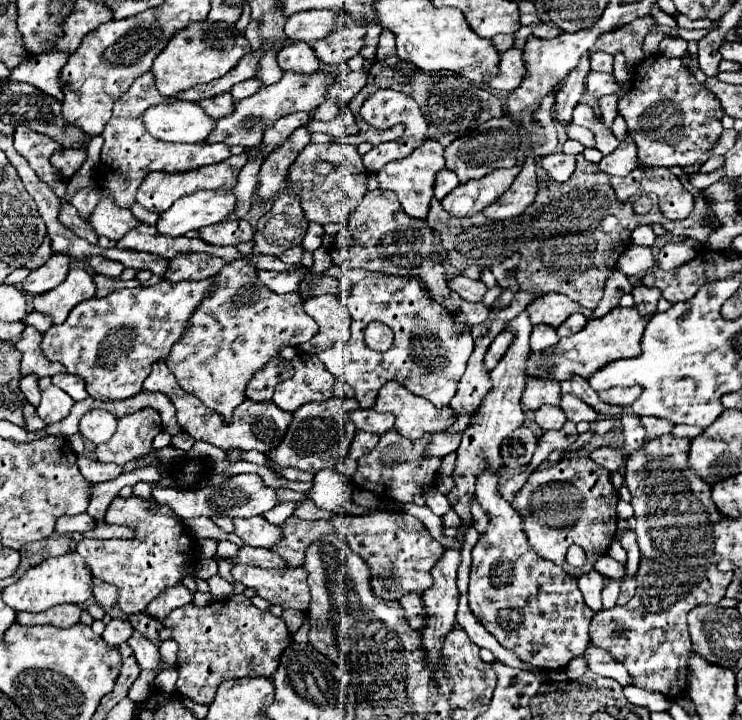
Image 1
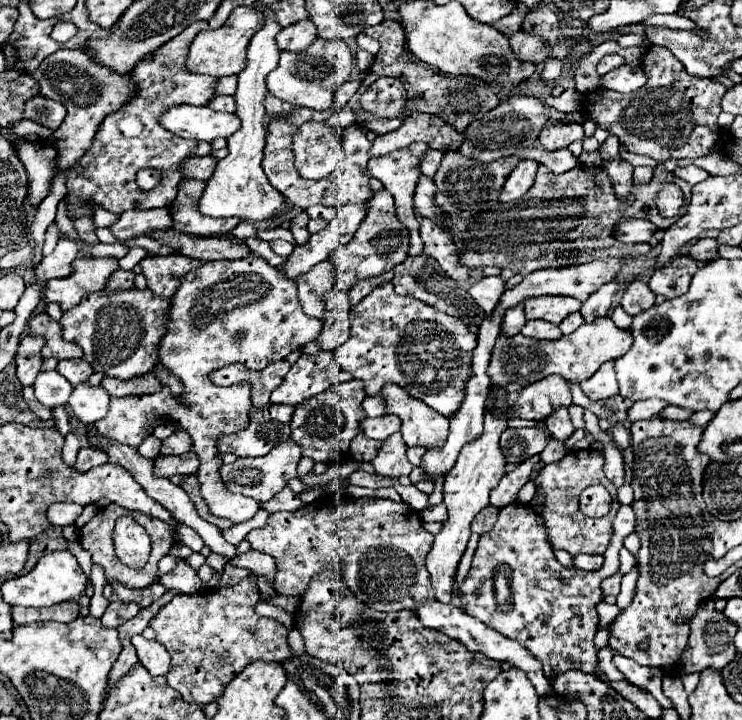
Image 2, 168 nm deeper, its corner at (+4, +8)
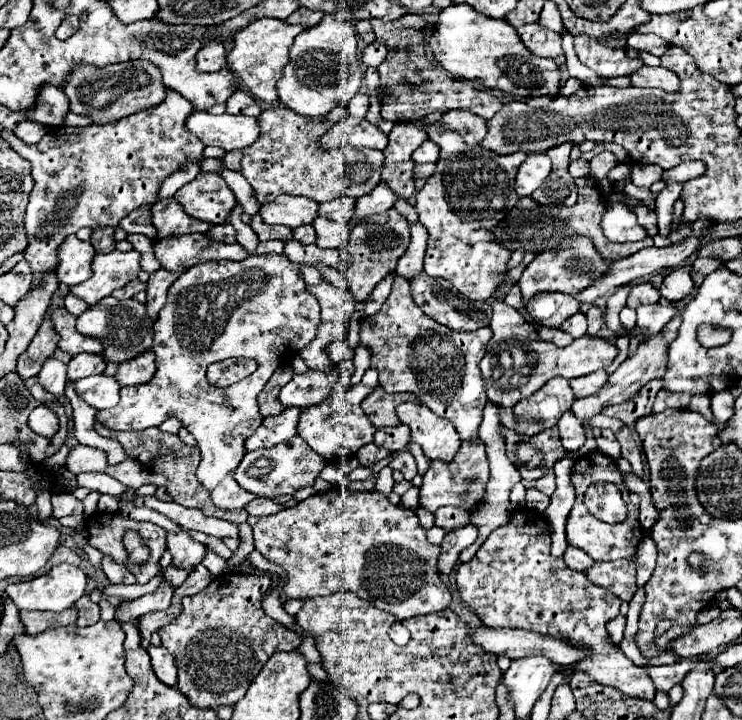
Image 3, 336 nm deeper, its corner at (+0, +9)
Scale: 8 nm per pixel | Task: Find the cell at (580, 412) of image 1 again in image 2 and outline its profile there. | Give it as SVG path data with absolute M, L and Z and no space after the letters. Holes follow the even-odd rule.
M585 410L585 428L587 432L603 444L603 456L605 456L605 476L615 484L615 486L623 486L625 484L625 462L623 462L623 454L617 448L617 444L613 442L613 438L603 432L597 424L597 416L589 410Z

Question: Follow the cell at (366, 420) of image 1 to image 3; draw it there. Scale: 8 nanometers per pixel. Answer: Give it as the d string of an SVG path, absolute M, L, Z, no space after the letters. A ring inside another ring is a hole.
M399 423L395 427L381 427L375 431L373 443L379 447L385 447L385 449L391 449L391 453L393 453L393 449L403 449L409 443L409 429L403 423Z

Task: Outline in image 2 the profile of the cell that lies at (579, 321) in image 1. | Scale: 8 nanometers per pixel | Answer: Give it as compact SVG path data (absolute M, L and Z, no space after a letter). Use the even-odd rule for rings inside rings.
M575 312L575 314L567 316L567 320L563 320L559 328L561 328L563 334L571 334L571 332L575 332L581 324L583 324L583 316L581 316L579 312Z

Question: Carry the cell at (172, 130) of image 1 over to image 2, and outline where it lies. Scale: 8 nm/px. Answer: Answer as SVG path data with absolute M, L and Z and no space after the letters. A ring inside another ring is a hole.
M175 106L167 110L159 124L181 138L195 138L213 142L215 138L229 138L241 126L235 114L221 114L209 106Z

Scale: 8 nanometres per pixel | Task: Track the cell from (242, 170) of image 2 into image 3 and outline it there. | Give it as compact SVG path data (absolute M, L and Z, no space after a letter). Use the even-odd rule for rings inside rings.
M279 195L275 201L265 201L259 207L259 217L269 225L285 225L295 229L297 225L313 223L317 217L317 203L307 197Z

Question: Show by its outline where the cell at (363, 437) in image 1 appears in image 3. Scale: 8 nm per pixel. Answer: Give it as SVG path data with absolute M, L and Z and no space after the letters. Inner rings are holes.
M375 443L363 445L363 447L359 449L359 453L357 453L357 459L359 459L359 463L361 463L363 467L369 467L369 465L373 465L375 461L385 459L385 457L389 457L389 451L387 451L387 449L379 449Z

